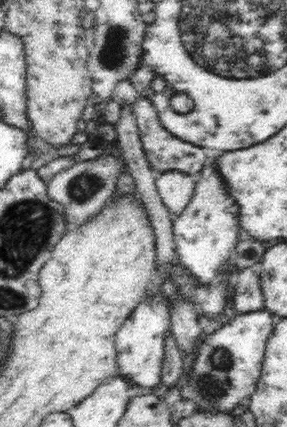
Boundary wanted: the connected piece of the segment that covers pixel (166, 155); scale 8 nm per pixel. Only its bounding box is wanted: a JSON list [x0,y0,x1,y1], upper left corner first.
[131,97,212,175]

